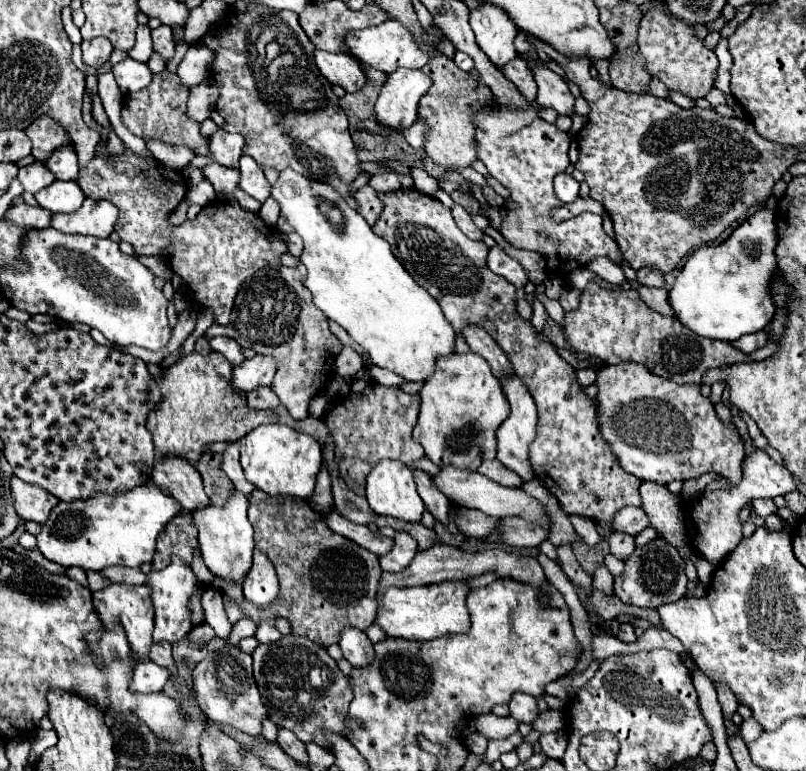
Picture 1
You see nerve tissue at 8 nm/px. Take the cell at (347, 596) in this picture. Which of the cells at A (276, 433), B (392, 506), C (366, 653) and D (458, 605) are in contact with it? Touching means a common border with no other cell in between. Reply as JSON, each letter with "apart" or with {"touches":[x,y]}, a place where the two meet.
{"A":{"touches":[279,495]},"B":"apart","C":{"touches":[345,627]},"D":{"touches":[377,609]}}

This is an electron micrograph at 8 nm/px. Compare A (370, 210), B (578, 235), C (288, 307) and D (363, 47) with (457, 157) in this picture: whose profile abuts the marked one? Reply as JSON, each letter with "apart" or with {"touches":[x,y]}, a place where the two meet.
{"A":"apart","B":{"touches":[475,128]},"C":"apart","D":{"touches":[428,62]}}

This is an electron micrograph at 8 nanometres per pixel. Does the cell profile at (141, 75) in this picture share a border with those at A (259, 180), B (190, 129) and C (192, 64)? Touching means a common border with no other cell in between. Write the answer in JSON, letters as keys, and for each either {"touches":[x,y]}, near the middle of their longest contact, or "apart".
{"A":"apart","B":{"touches":[140,88]},"C":"apart"}

